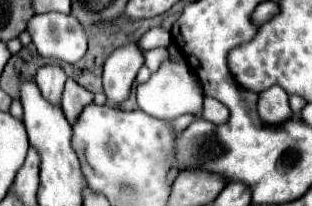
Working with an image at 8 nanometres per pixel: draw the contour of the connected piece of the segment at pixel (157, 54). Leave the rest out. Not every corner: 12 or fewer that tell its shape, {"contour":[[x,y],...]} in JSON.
{"contour":[[166,48],[148,50],[144,56],[152,72],[166,60]]}

